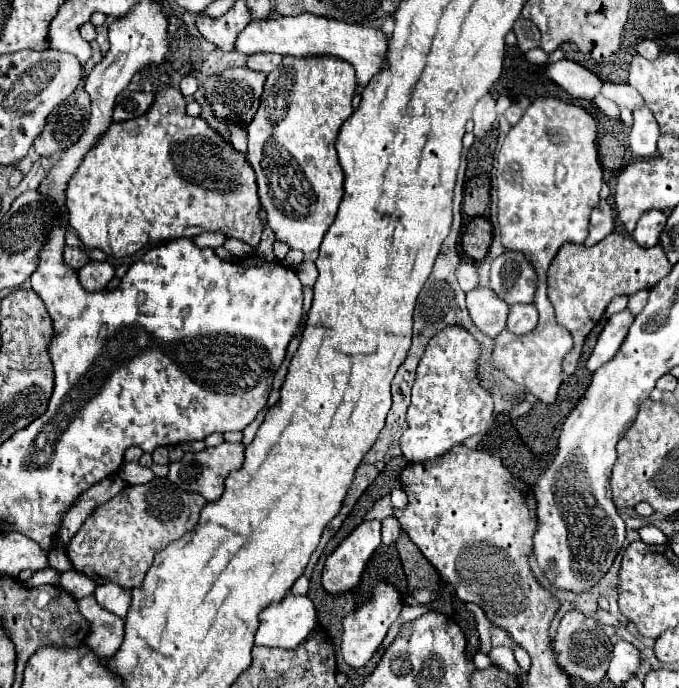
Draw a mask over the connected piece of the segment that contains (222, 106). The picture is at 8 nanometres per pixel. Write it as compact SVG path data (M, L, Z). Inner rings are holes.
M239 67L239 69L227 69L219 75L213 75L205 81L205 93L207 101L213 105L215 115L223 119L233 119L235 123L249 123L259 107L259 99L263 93L263 83L267 75L251 71L249 67Z

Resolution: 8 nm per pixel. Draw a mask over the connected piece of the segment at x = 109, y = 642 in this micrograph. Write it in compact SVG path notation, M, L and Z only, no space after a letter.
M87 595L85 599L79 599L79 609L83 611L83 617L91 623L91 635L85 639L85 643L99 653L101 659L111 659L125 637L125 621L107 609L99 607L97 599L93 595Z

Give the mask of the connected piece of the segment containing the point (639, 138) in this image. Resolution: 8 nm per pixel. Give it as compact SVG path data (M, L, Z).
M647 107L633 111L635 123L629 135L631 151L639 157L649 157L657 153L657 139L659 139L659 125Z

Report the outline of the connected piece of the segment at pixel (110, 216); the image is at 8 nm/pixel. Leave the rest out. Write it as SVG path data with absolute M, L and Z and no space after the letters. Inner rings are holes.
M167 87L161 89L155 95L153 105L147 109L145 115L131 119L131 121L121 121L121 123L113 123L95 143L95 147L91 147L87 151L87 155L83 157L83 161L79 163L77 171L73 173L69 187L67 187L67 209L69 209L69 225L77 231L79 239L83 241L85 247L89 249L101 249L107 255L115 257L115 259L123 259L129 257L133 253L137 253L143 245L147 243L159 243L159 241L171 241L171 239L179 239L179 237L193 237L205 231L213 231L213 233L223 233L225 237L233 237L239 241L245 241L253 247L259 245L261 241L261 231L263 231L263 221L259 217L261 211L261 203L259 203L259 195L257 195L257 181L255 181L255 171L249 165L245 153L237 151L217 129L213 129L207 119L203 117L191 117L187 113L187 101L185 95L179 91L179 87Z

